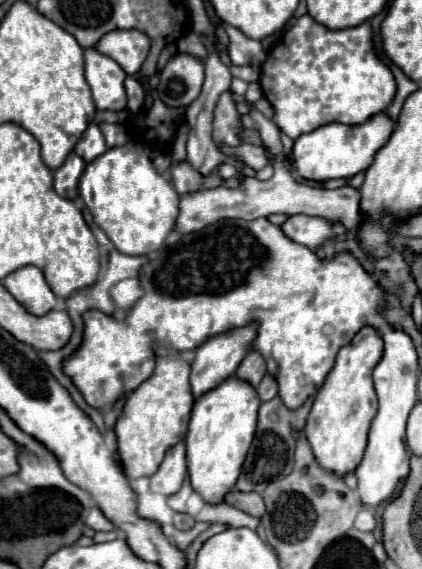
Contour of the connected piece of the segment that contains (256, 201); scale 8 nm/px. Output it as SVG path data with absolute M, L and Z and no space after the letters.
M277 160L275 162L275 174L269 180L255 180L255 178L245 178L243 188L227 188L227 186L217 186L217 188L201 188L195 192L187 192L179 196L179 216L175 220L175 232L195 232L205 228L207 224L213 224L215 220L221 218L243 218L243 220L253 220L259 216L269 216L269 214L307 214L307 216L317 216L327 220L329 224L341 224L349 232L357 232L361 224L365 222L365 214L361 210L361 192L359 188L345 186L337 190L319 190L311 188L307 184L299 184L291 178L289 170Z

